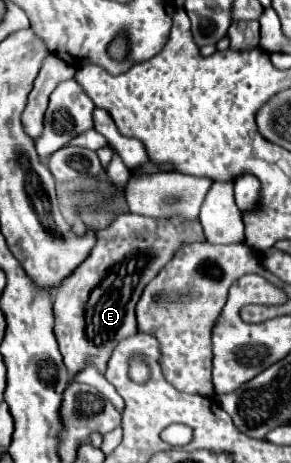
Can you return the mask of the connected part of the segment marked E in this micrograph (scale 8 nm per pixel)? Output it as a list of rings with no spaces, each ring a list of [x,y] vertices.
[[[124,213],[106,229],[96,231],[96,245],[90,255],[58,285],[54,295],[54,333],[68,373],[74,377],[88,365],[106,371],[114,347],[134,335],[134,307],[144,287],[162,271],[184,243],[204,243],[200,219],[152,219]]]

